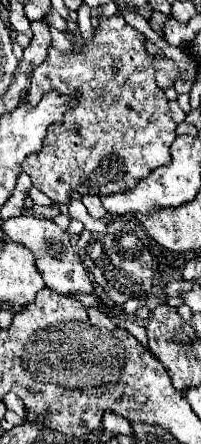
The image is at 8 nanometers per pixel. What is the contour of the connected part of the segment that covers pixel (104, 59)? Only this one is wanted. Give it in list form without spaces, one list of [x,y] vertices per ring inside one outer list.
[[[100,16],[100,26],[94,30],[90,44],[84,44],[78,52],[60,52],[54,46],[48,48],[46,60],[32,72],[30,88],[22,96],[18,106],[36,106],[50,90],[66,94],[76,100],[72,108],[64,112],[64,118],[50,124],[42,150],[30,154],[22,168],[32,178],[34,186],[42,190],[52,202],[68,204],[72,192],[108,196],[114,192],[128,192],[140,180],[150,176],[154,168],[170,164],[170,146],[176,138],[176,122],[170,118],[168,98],[156,86],[154,58],[146,50],[146,36],[128,26],[122,16]]]

